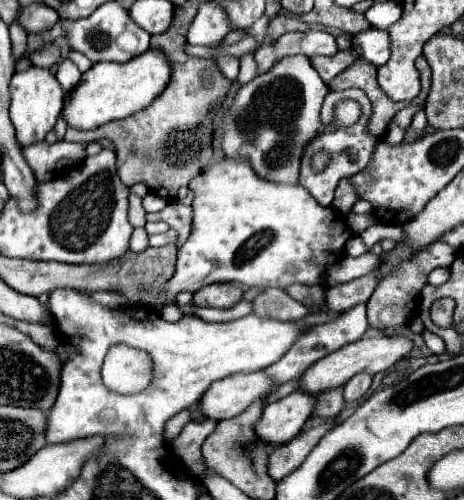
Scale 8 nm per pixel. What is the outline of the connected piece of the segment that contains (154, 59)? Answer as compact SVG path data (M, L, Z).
M148 49L128 63L96 63L82 75L80 85L66 97L62 115L68 125L78 129L94 129L108 121L126 119L146 109L170 83L172 67L162 49Z

